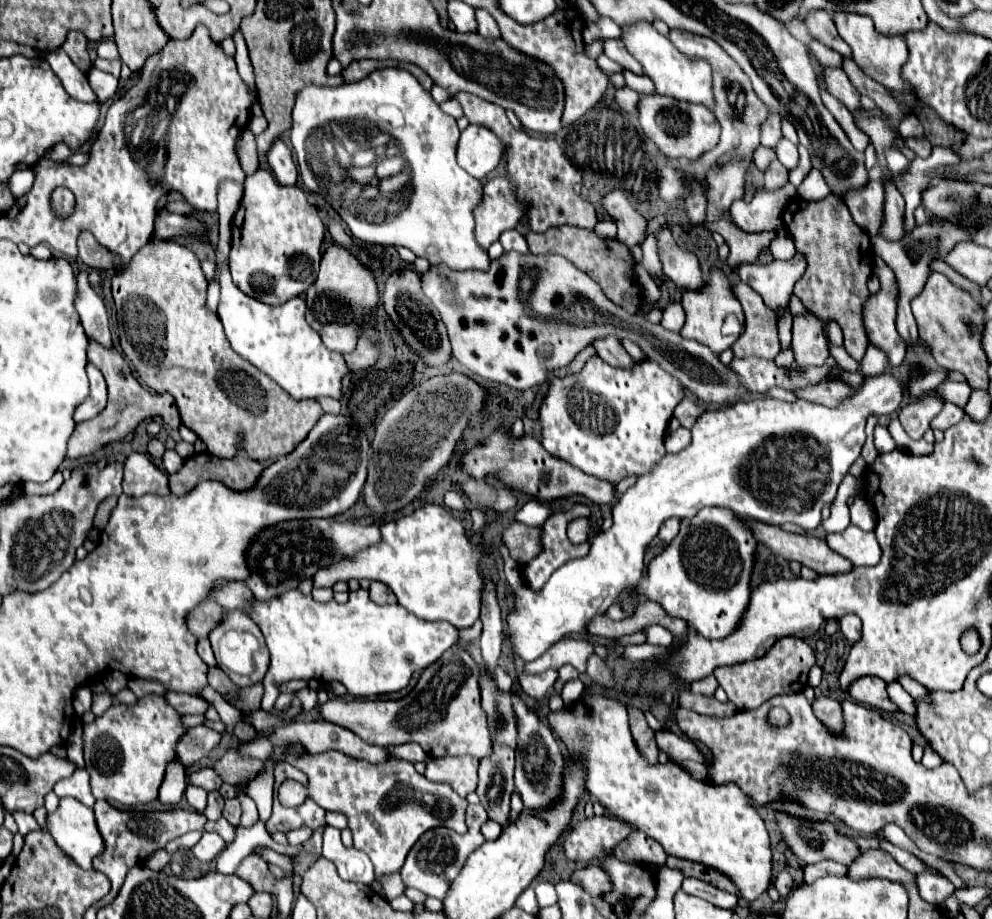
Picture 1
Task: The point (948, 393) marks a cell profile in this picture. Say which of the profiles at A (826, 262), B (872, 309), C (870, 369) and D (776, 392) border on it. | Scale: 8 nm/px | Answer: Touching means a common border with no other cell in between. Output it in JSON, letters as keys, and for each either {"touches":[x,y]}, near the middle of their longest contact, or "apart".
{"A":"apart","B":"apart","C":"apart","D":"apart"}

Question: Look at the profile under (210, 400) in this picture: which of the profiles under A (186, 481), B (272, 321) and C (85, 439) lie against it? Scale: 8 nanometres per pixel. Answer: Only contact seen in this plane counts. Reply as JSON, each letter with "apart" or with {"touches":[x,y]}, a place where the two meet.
{"A":{"touches":[234,456]},"B":{"touches":[255,366]},"C":{"touches":[153,391]}}

